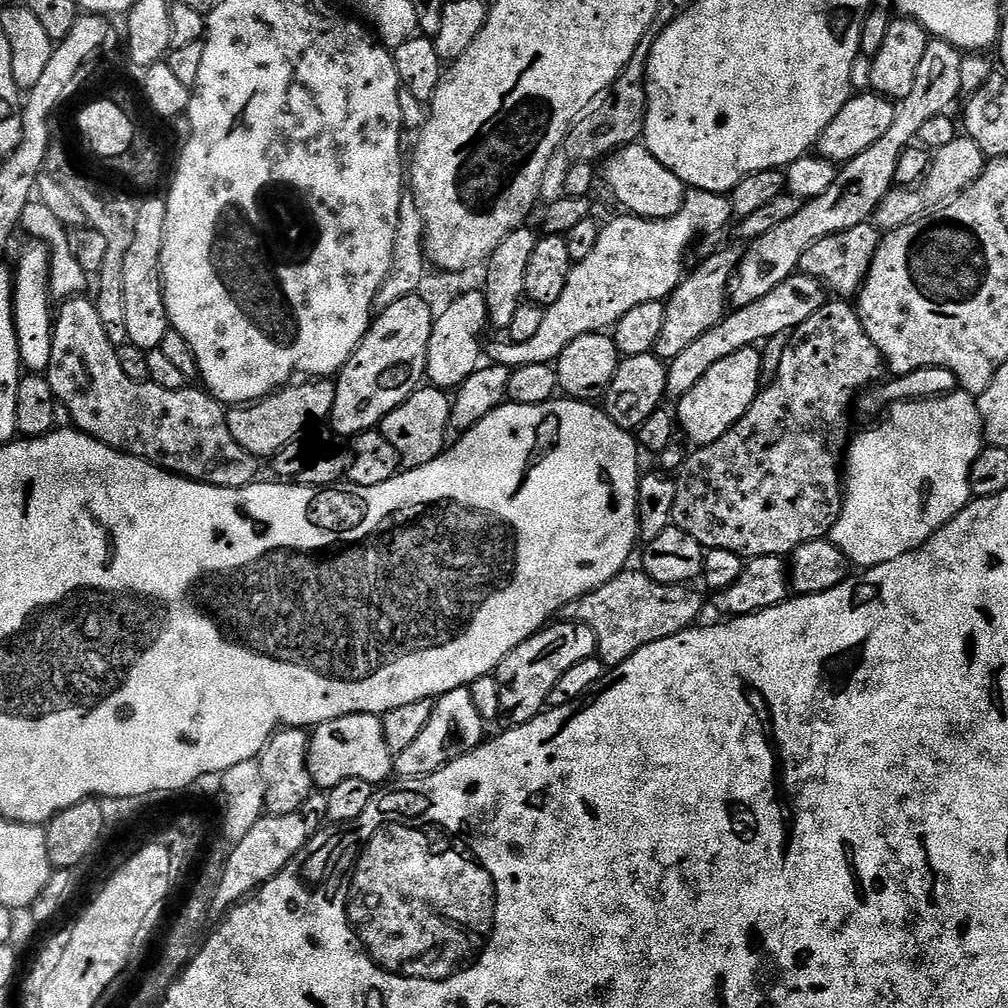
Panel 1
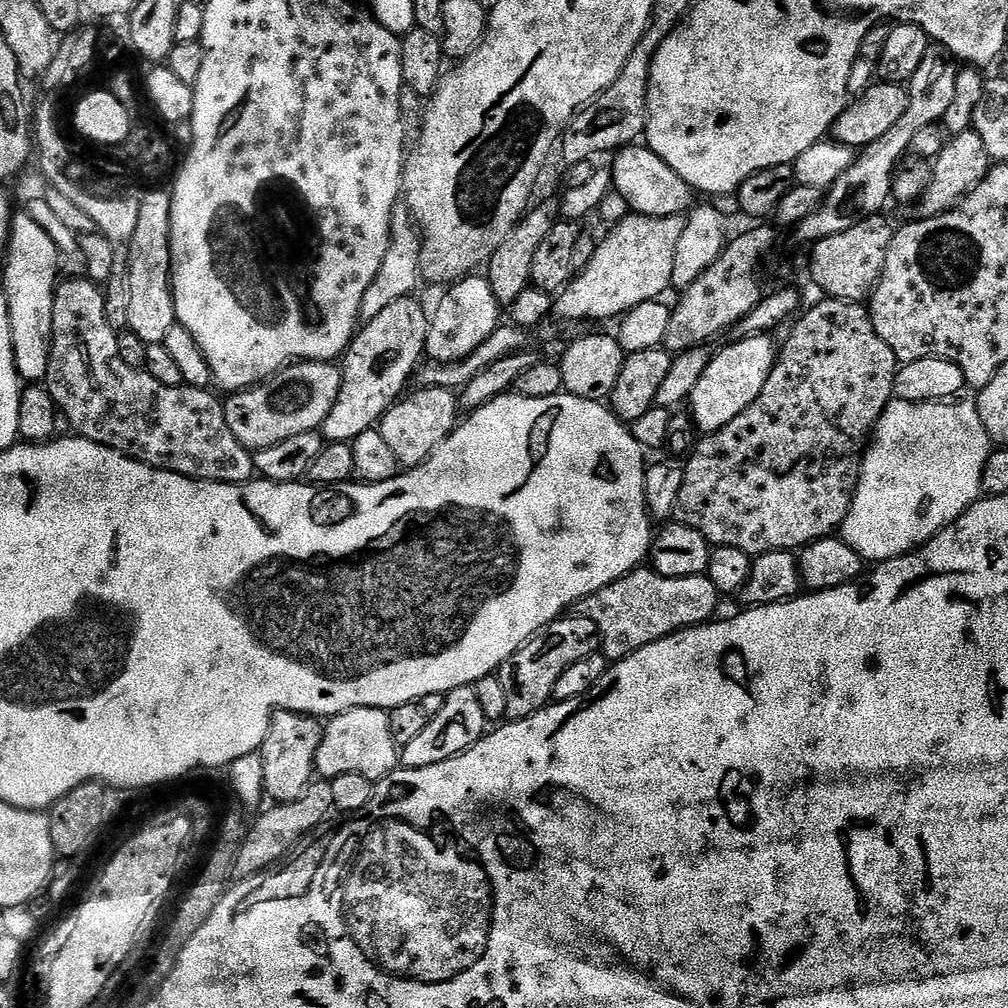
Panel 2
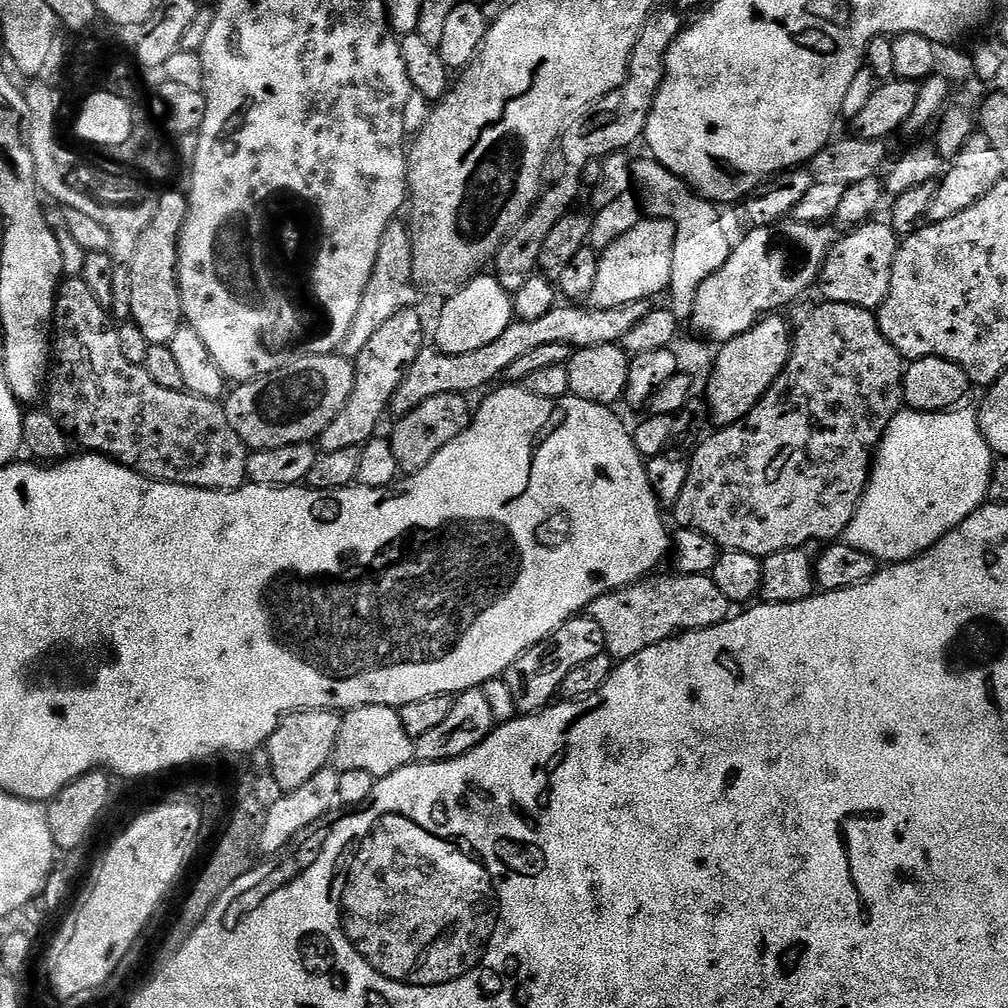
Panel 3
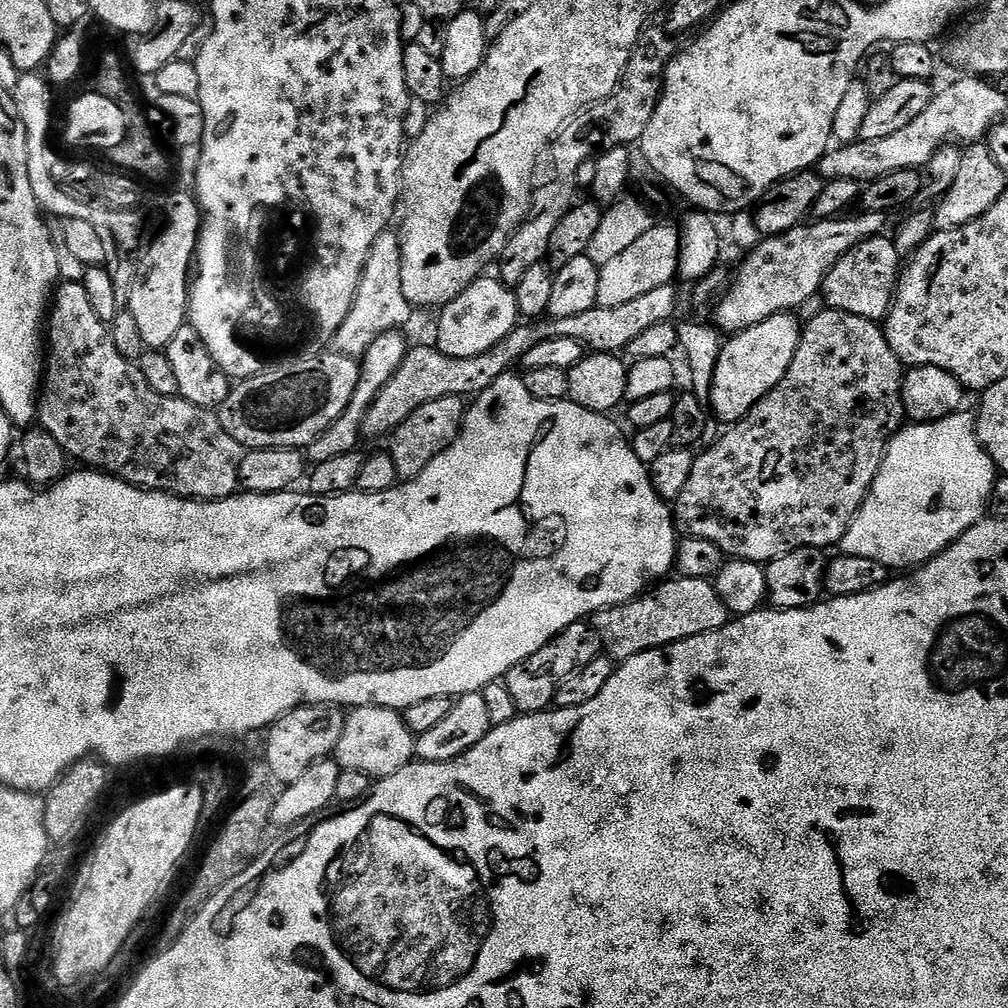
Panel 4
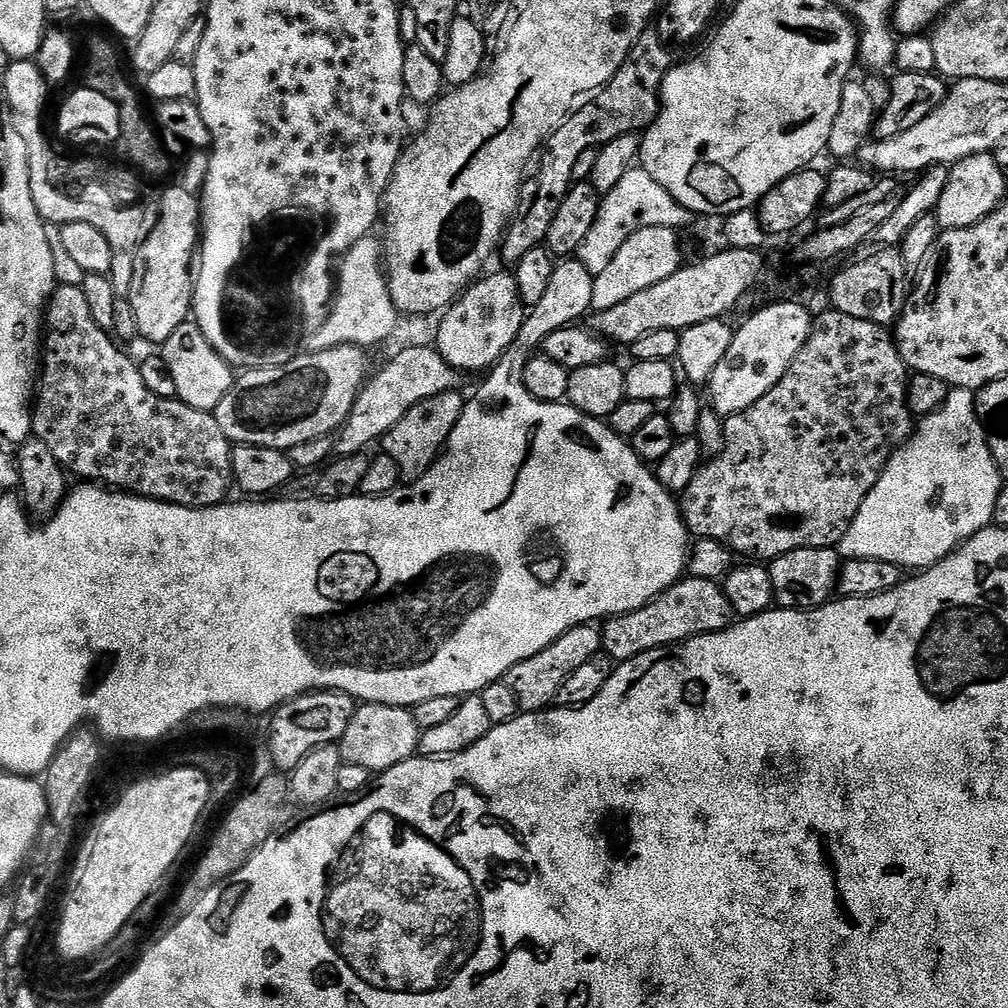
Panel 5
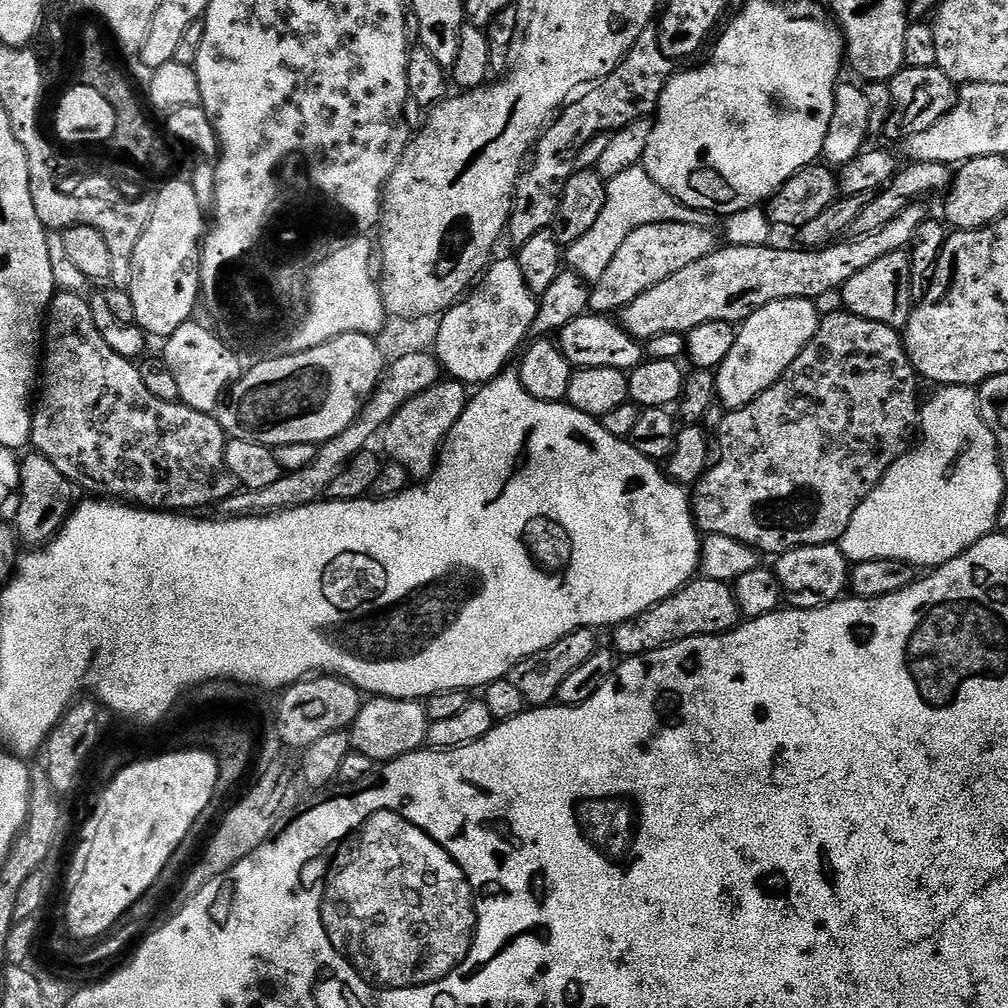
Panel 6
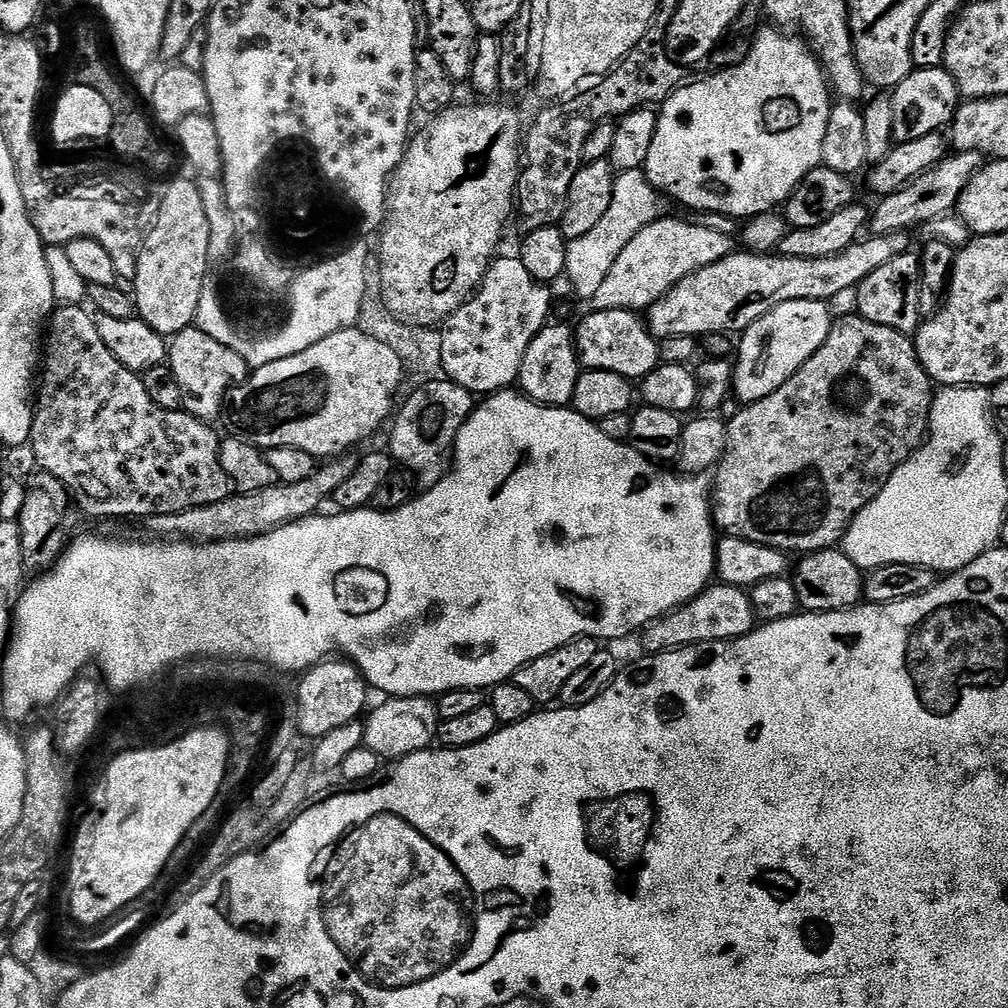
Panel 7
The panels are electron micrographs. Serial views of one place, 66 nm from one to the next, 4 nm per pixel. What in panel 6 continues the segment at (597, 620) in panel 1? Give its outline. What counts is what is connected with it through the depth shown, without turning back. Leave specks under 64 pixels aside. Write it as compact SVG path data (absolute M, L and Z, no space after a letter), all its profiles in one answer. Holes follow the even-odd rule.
M693 578L689 580L686 587L679 588L670 598L658 602L658 606L617 624L611 633L611 636L613 635L611 647L624 658L641 656L686 638L717 636L723 632L730 632L741 623L741 620L735 591L729 585L703 578Z

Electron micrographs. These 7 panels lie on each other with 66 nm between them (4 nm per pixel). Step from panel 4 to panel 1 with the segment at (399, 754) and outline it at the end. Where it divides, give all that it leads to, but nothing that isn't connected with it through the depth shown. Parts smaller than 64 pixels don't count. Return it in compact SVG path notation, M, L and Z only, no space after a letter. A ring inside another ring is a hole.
M359 712L356 716L343 716L315 725L308 741L308 769L313 785L320 790L338 786L338 782L346 782L346 778L362 778L362 782L383 785L387 781L384 779L393 775L394 753L386 746L380 717Z

